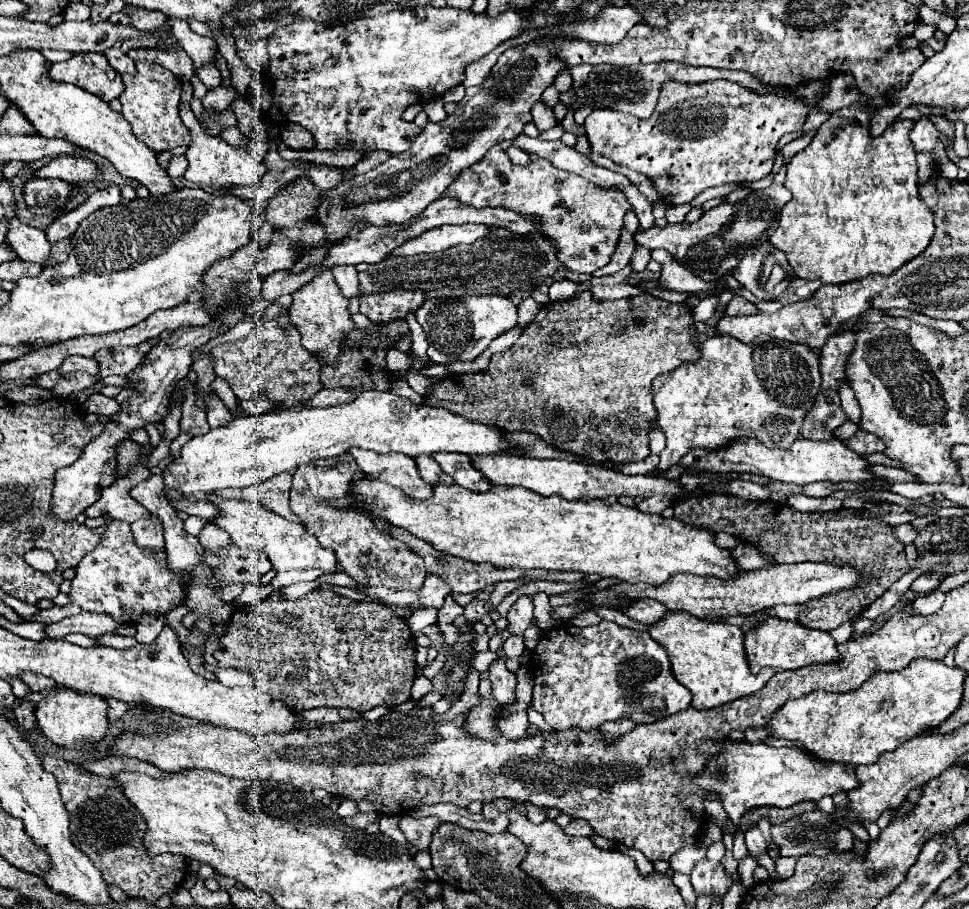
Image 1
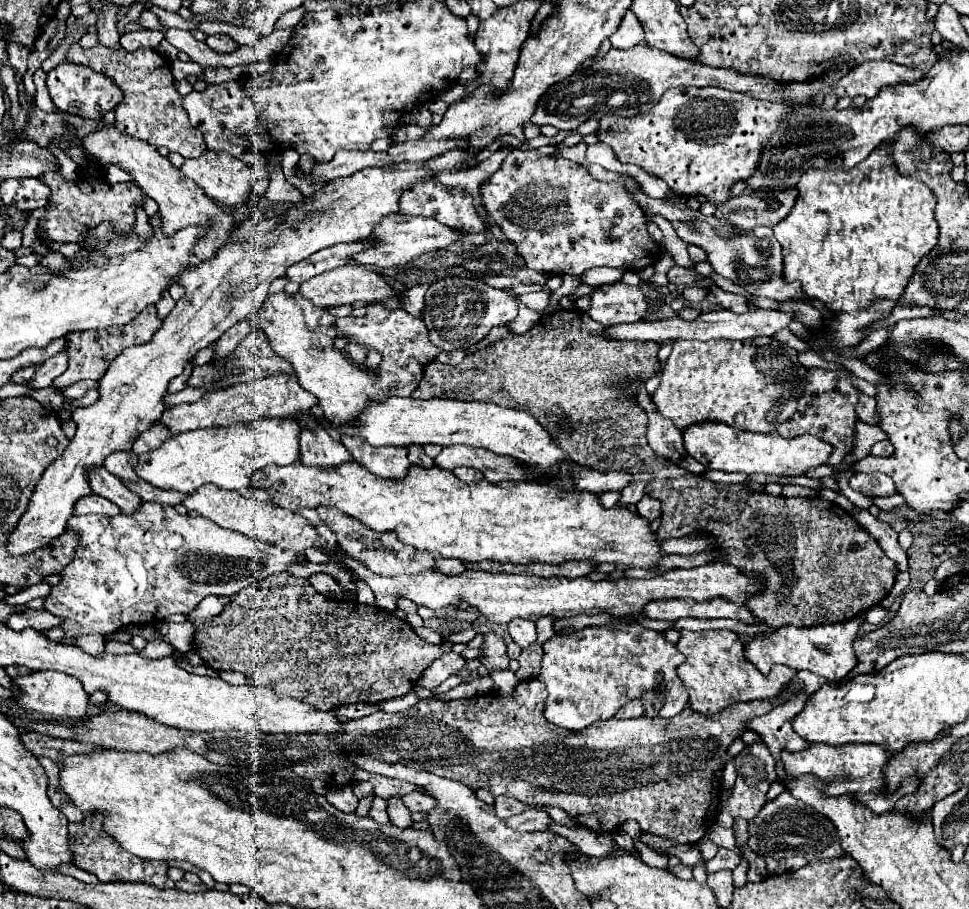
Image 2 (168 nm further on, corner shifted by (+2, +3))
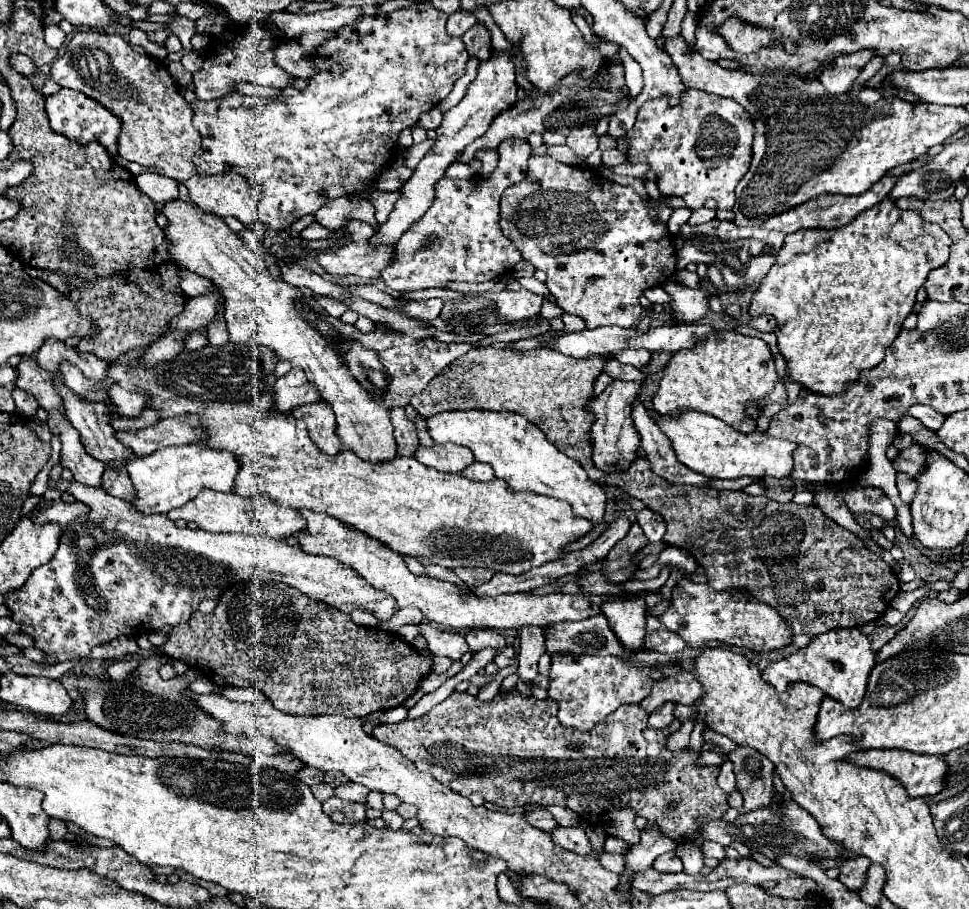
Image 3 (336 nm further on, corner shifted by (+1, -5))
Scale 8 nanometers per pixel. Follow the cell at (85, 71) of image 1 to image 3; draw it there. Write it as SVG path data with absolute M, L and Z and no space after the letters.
M59 89L57 93L45 97L45 109L47 109L47 117L49 117L53 131L63 133L77 143L99 141L107 147L111 155L117 153L117 135L121 129L119 117L115 117L115 113L111 113L109 109L103 109L99 103L91 101L85 93L75 93L71 89Z

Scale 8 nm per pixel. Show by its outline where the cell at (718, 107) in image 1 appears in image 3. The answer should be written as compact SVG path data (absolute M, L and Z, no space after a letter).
M685 89L677 105L671 105L669 97L641 105L637 123L625 133L627 161L647 163L657 175L659 191L681 197L691 209L703 207L707 199L717 201L717 209L733 209L735 187L751 165L753 131L755 125L737 101Z

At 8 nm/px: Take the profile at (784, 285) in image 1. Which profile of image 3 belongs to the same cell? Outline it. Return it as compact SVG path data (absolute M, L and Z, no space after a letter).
M713 219L701 225L683 223L677 237L683 239L677 269L685 269L687 263L705 263L705 265L711 263L721 271L727 285L743 287L749 293L755 293L755 289L759 289L759 283L763 281L763 277L769 273L771 265L775 263L773 253L779 253L785 233L765 231L761 227L747 227L737 237L737 225L733 221Z

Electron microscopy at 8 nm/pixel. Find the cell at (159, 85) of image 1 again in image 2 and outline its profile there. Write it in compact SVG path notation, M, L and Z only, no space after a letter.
M72 43L68 47L66 61L104 73L120 87L120 91L124 93L124 99L116 107L118 131L130 137L136 137L140 141L146 141L154 147L168 147L172 153L180 153L182 157L192 157L192 159L202 157L202 153L206 151L202 133L194 129L188 121L186 109L182 107L182 97L174 85L170 63L164 55L148 47L142 47L130 53L122 47L112 49L112 47L96 45L92 49L84 49L78 43Z

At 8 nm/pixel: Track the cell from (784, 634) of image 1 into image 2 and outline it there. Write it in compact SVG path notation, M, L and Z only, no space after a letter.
M850 619L844 623L818 625L818 627L786 625L786 627L780 627L776 633L772 633L768 639L750 641L744 647L746 659L752 665L756 665L762 673L770 673L772 665L782 663L782 665L792 667L794 671L806 669L806 671L826 677L830 683L842 683L858 663L852 645L856 641L860 625L862 625L862 619Z

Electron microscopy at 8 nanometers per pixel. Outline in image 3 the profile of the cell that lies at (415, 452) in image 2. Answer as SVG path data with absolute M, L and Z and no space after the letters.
M395 407L391 411L391 421L395 427L395 441L397 441L397 453L401 457L415 457L415 451L419 449L419 439L417 439L417 429L407 421L405 411L401 407Z

